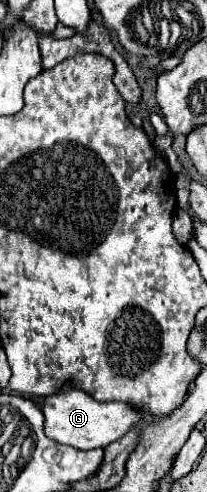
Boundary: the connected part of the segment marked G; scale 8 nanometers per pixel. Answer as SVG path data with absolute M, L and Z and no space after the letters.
M63 389L59 395L51 395L45 399L43 405L45 413L45 435L61 445L69 445L81 451L97 449L97 447L107 447L109 443L121 439L127 435L131 429L135 429L145 413L133 405L121 403L121 401L109 401L109 403L99 403L91 395L79 389Z

